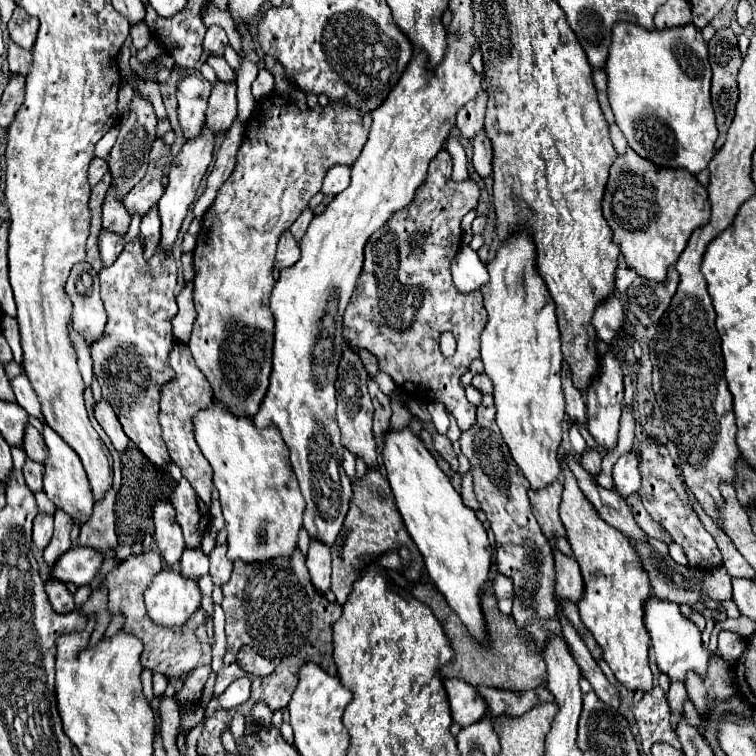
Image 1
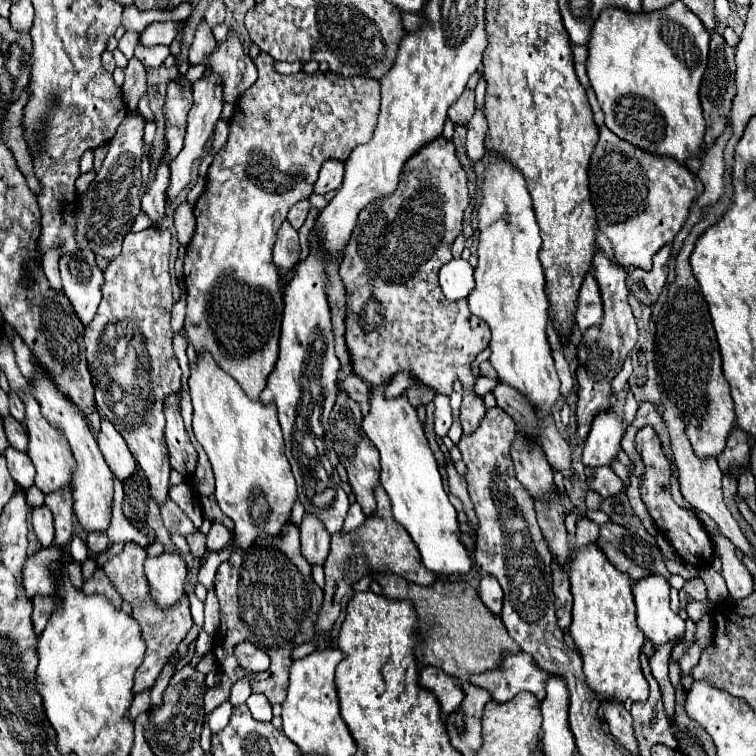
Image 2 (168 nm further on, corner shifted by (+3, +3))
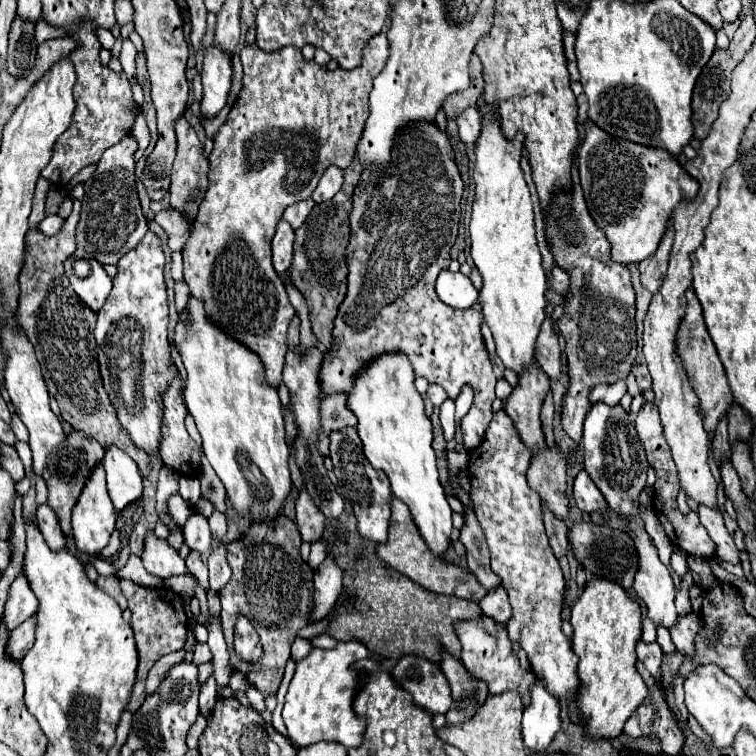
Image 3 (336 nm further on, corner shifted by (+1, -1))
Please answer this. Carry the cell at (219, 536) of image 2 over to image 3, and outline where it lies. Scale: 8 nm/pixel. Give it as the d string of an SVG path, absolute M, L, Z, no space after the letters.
M213 511L213 515L209 517L209 525L211 525L211 531L213 531L213 537L217 541L223 541L225 533L227 533L227 519L223 513L219 511Z

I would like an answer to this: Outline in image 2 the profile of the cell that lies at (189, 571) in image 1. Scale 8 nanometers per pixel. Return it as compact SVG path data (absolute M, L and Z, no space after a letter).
M201 533L189 535L187 537L187 545L189 545L189 551L191 551L193 559L201 559L201 555L205 551L205 535L201 535Z

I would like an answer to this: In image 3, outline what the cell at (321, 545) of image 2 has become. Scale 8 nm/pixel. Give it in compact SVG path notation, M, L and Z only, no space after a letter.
M305 487L299 491L299 497L295 501L295 509L297 509L297 525L299 525L303 541L309 541L309 543L319 541L323 527L325 527L325 515L311 501Z

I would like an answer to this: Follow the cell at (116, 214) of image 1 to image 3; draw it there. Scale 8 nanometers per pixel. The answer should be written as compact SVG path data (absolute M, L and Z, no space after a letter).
M167 209L155 215L155 221L165 229L167 233L167 247L171 251L181 251L181 247L189 239L189 225L183 213Z

